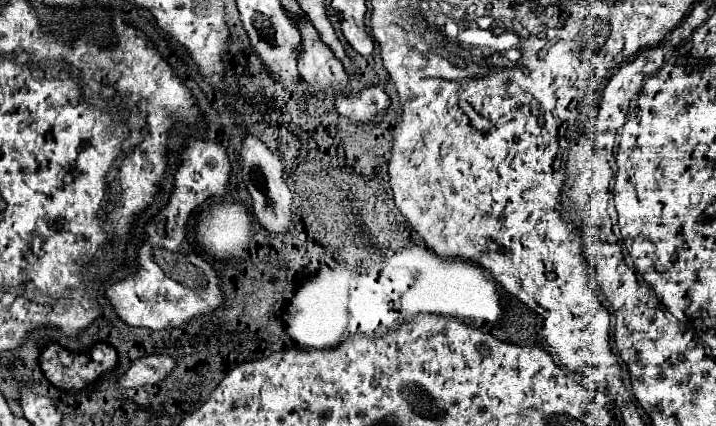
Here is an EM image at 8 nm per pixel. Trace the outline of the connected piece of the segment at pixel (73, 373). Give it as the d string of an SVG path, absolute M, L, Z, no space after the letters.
M49 342L41 348L39 354L39 364L43 374L47 376L47 380L67 392L79 392L81 388L85 388L89 382L95 382L103 372L115 368L117 364L117 352L113 346L109 346L107 342L99 342L97 346L89 348L89 356L87 352L69 352L65 350L59 342Z

